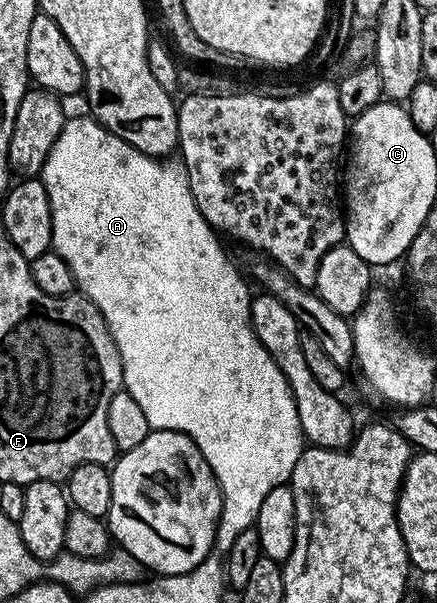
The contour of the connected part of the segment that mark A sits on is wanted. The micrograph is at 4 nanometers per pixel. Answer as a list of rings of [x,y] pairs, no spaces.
[[[71,116],[60,131],[56,143],[52,143],[52,151],[48,151],[48,159],[44,163],[40,180],[48,191],[48,203],[52,207],[52,249],[68,263],[74,276],[75,286],[100,311],[110,328],[112,339],[118,348],[122,360],[122,384],[125,392],[140,403],[144,416],[148,418],[151,430],[167,429],[182,433],[196,443],[196,447],[204,455],[210,472],[214,474],[217,488],[222,489],[222,510],[216,513],[214,545],[219,554],[225,555],[236,543],[240,531],[251,528],[260,511],[260,503],[264,502],[273,488],[287,484],[293,473],[293,467],[300,458],[304,448],[304,438],[300,419],[296,415],[296,403],[280,367],[268,355],[268,351],[258,341],[254,328],[250,325],[250,298],[252,289],[246,286],[247,278],[230,262],[228,254],[222,250],[219,234],[211,229],[209,223],[200,215],[200,207],[196,207],[196,199],[192,199],[190,180],[186,174],[186,166],[178,159],[155,159],[144,155],[136,147],[132,147],[124,139],[120,139],[112,131],[108,131],[94,120],[93,116]]]

